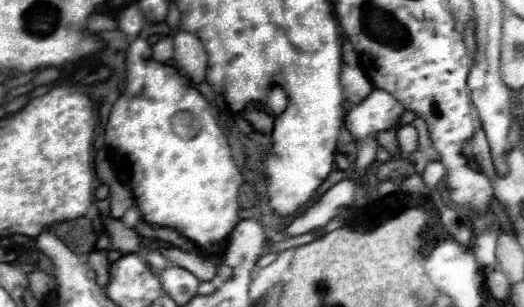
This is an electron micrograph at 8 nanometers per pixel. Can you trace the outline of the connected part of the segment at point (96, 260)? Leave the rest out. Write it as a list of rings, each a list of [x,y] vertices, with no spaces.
[[[98,250],[90,252],[90,254],[88,254],[88,266],[96,272],[98,284],[100,284],[100,286],[106,286],[106,284],[108,284],[108,266],[110,266],[106,254],[104,254],[104,252],[98,252]]]

